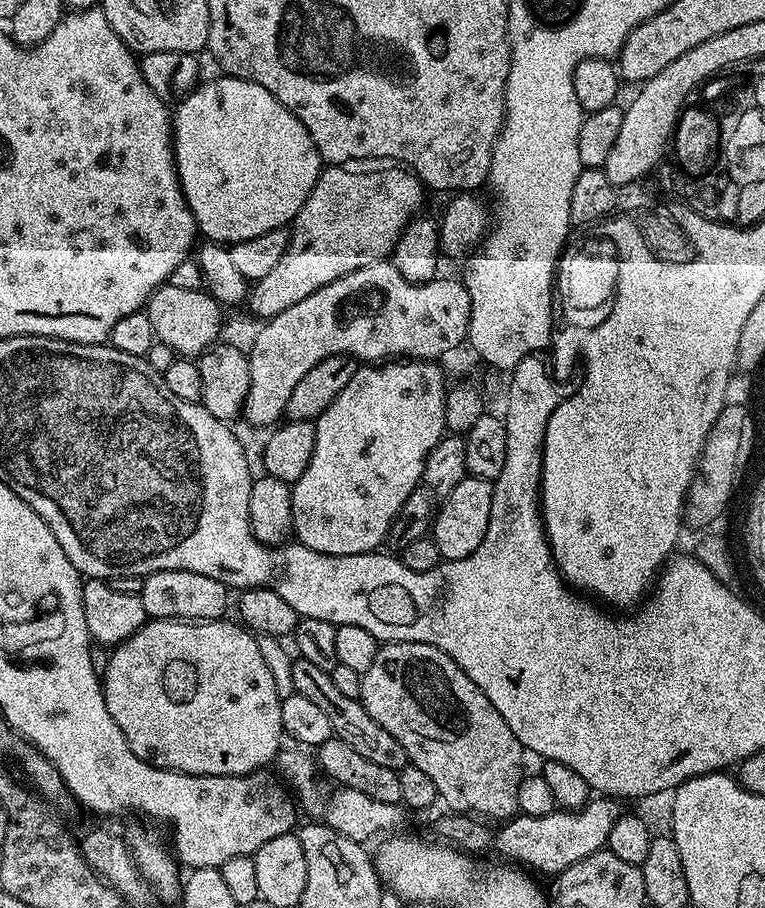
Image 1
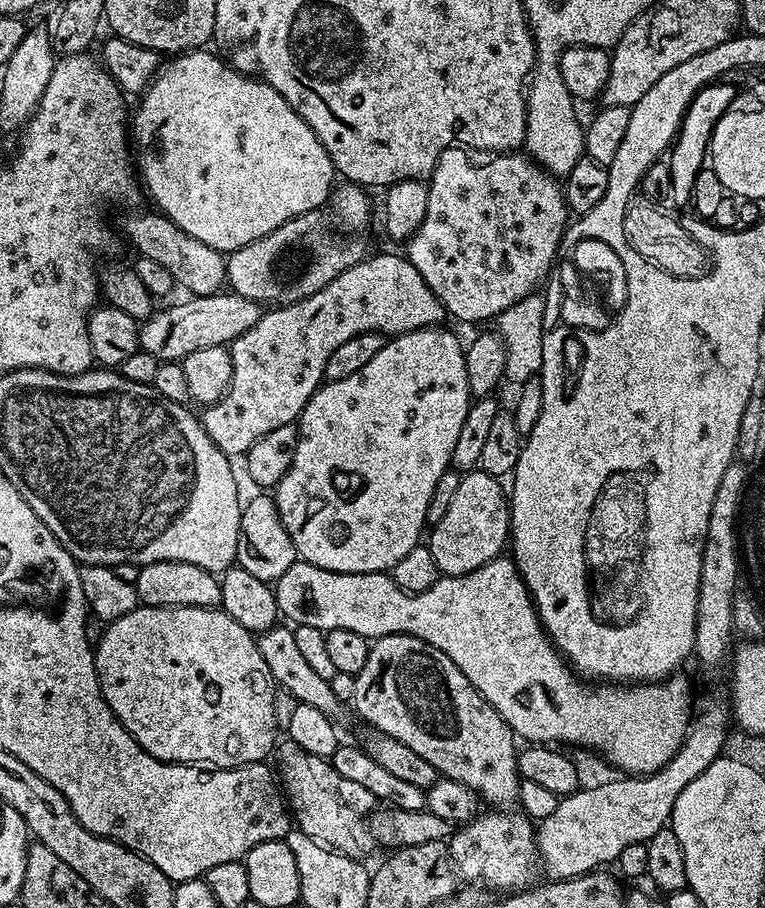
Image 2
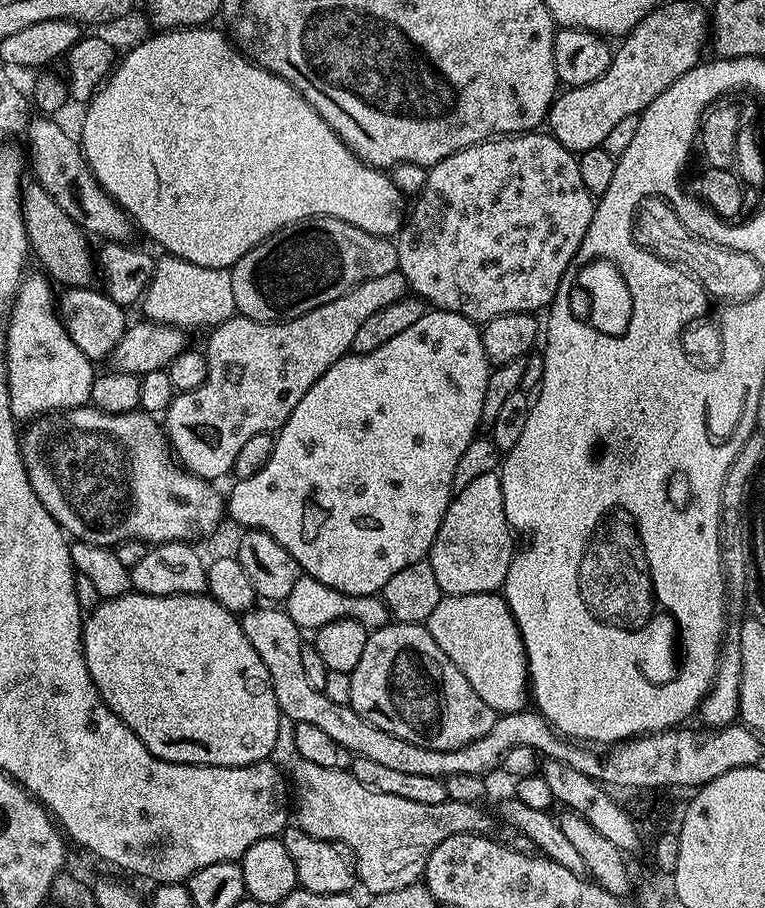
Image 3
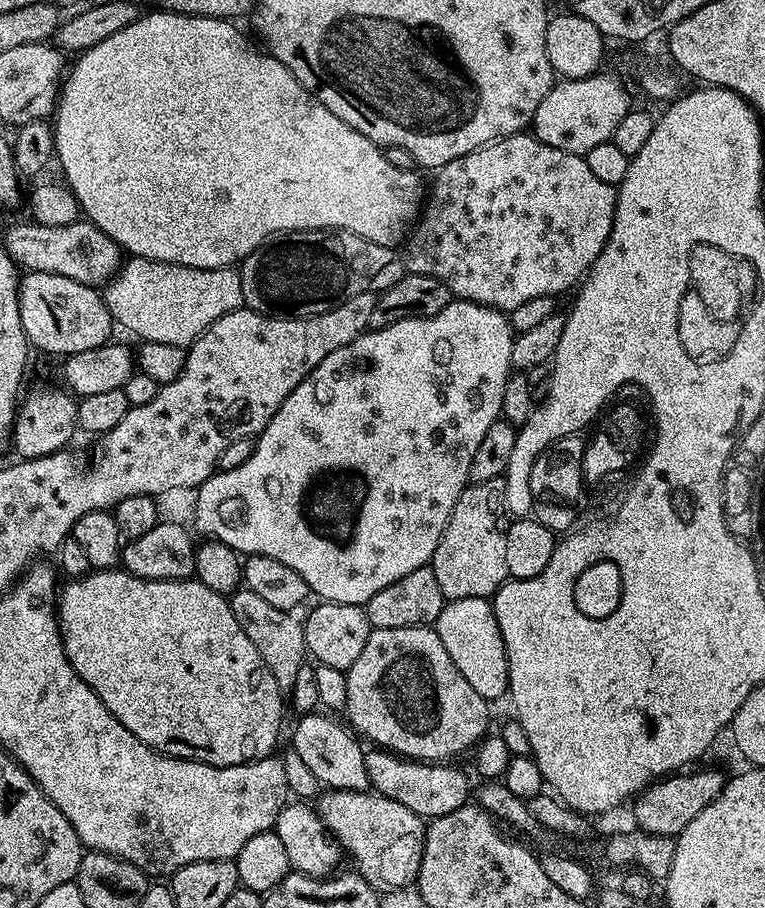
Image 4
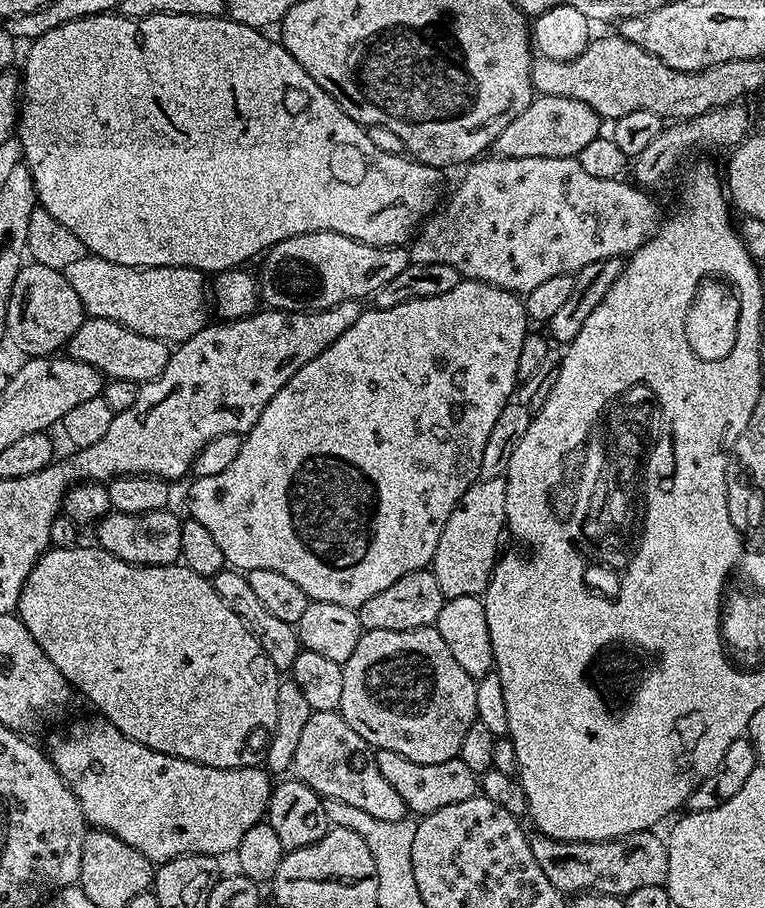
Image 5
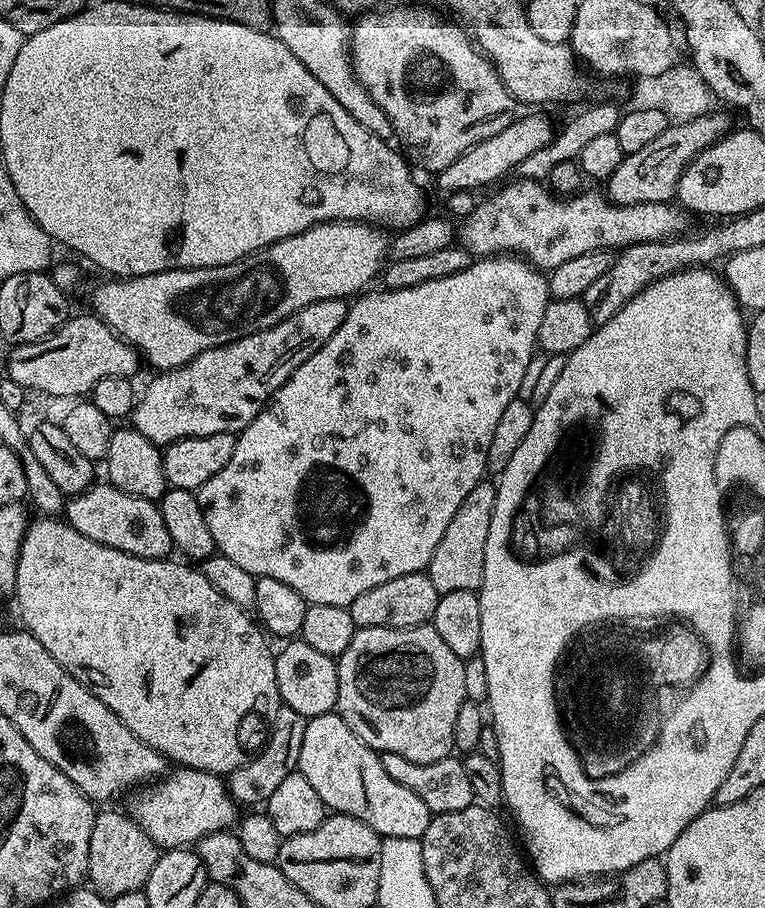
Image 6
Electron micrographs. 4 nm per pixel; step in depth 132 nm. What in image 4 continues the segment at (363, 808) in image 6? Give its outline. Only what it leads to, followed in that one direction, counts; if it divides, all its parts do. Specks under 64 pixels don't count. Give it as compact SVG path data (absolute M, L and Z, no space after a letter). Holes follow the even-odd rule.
M304 714L297 720L300 721L292 732L291 751L295 752L298 758L302 758L302 762L306 762L314 778L318 778L318 782L325 789L369 791L370 785L366 778L366 758L364 757L365 745L343 723L340 725L336 721L339 719L328 714Z

